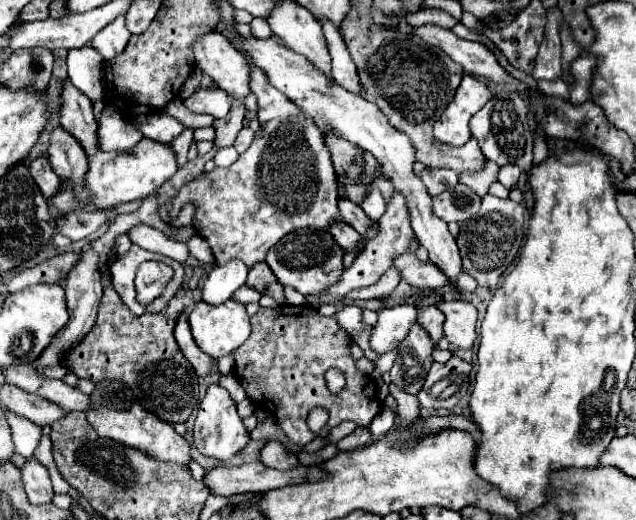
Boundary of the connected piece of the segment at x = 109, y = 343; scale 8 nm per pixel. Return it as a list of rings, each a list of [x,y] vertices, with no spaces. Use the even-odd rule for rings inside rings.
[[[104,278],[104,296],[100,300],[98,320],[86,338],[70,350],[64,364],[78,378],[88,378],[92,382],[120,380],[124,382],[144,410],[154,412],[160,420],[168,424],[182,424],[190,418],[194,404],[199,396],[199,384],[192,366],[184,360],[176,340],[174,324],[182,310],[188,310],[190,304],[198,302],[200,290],[178,290],[178,294],[168,302],[160,314],[142,314],[134,316],[126,310],[126,304]]]

